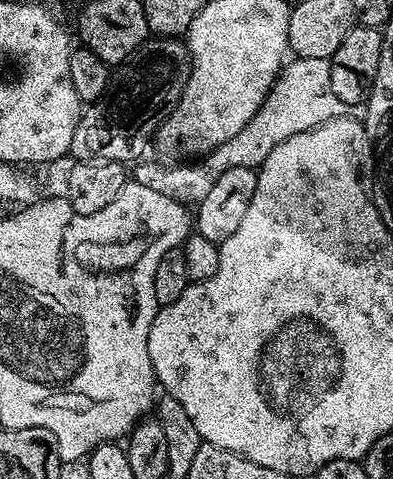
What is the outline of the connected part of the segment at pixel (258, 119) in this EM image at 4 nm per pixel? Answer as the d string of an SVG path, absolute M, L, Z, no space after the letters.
M294 58L283 67L260 110L252 118L252 122L248 122L248 126L244 126L244 130L236 134L236 138L216 146L197 162L176 162L172 168L157 164L151 158L143 159L133 165L132 180L133 183L149 186L151 190L156 190L176 202L197 206L212 191L212 186L216 186L216 178L220 178L224 170L232 170L236 166L257 170L261 168L267 154L280 142L292 138L292 134L300 134L304 130L320 126L333 116L345 116L347 112L348 105L340 102L336 94L332 94L330 61L320 58Z

